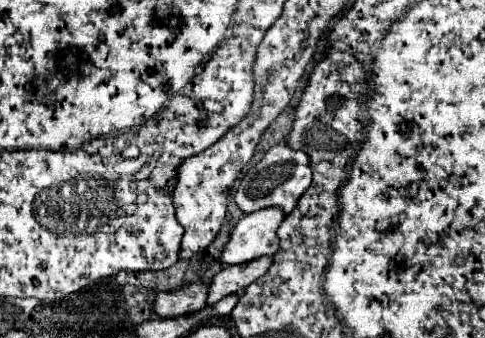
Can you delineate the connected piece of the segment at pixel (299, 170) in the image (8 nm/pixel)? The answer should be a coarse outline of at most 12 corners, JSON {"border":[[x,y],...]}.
{"border":[[272,146],[244,174],[234,202],[244,214],[294,210],[312,182],[302,150]]}

